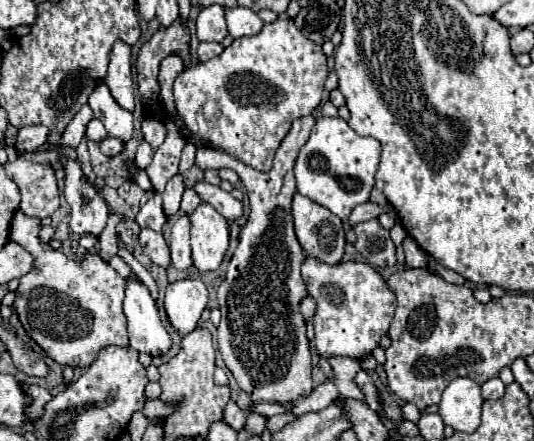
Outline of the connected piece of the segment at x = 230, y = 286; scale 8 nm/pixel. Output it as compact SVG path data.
M311 115L293 121L291 131L275 153L271 171L267 173L257 173L253 167L223 151L211 147L197 149L197 167L233 169L249 195L249 219L239 233L239 245L229 261L227 277L217 289L221 309L217 341L227 369L253 401L291 403L313 389L311 345L305 333L305 317L299 309L299 303L309 295L301 277L305 253L295 237L291 217L291 201L297 193L293 165L299 149L309 139L313 125L315 119Z

